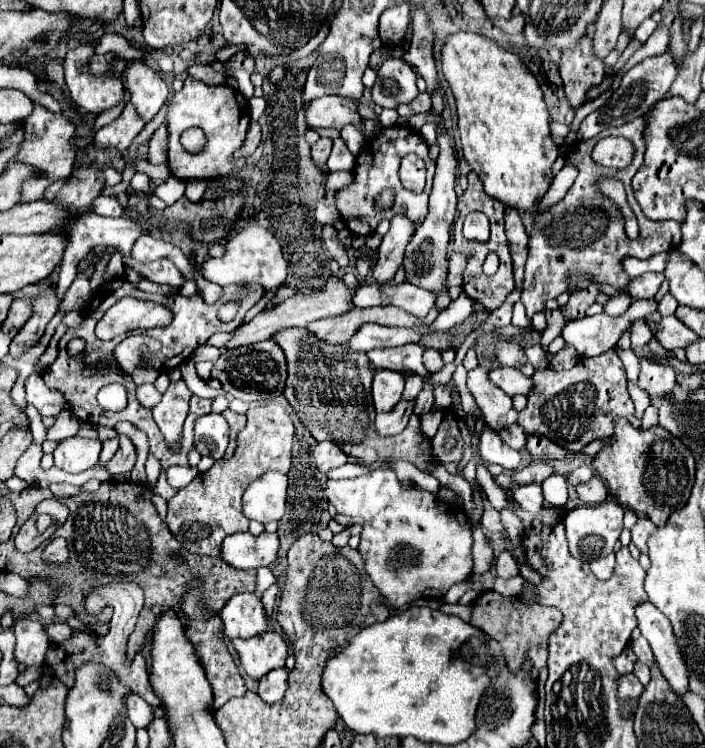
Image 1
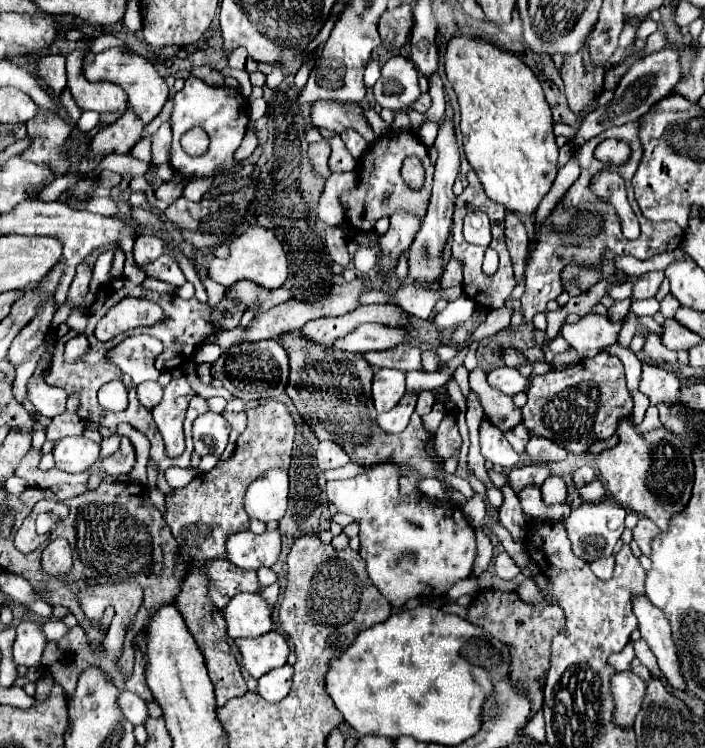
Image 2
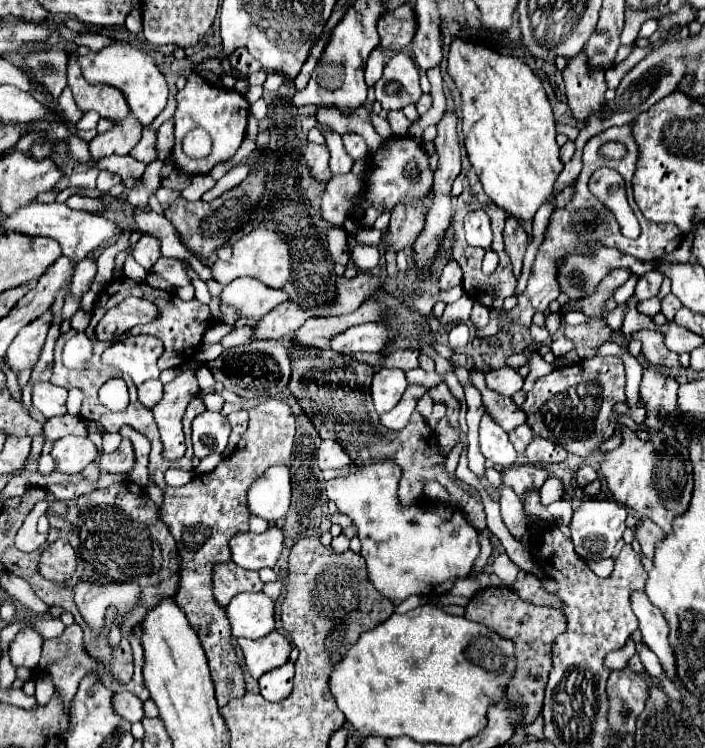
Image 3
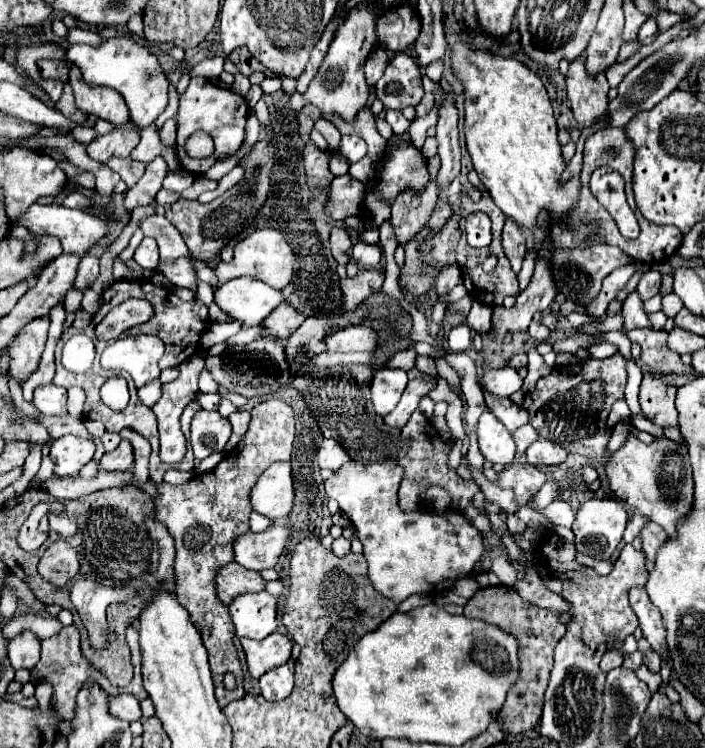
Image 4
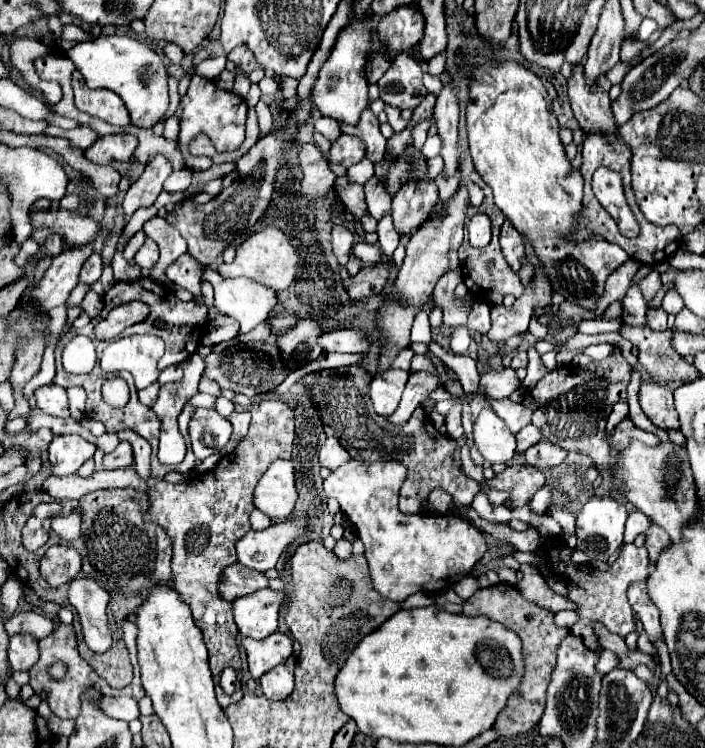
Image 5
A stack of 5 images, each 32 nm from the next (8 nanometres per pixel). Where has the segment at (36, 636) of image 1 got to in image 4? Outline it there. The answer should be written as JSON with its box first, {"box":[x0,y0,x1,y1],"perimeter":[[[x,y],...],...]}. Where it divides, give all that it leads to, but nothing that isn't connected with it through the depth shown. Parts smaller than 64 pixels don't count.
{"box":[8,632,40,670],"perimeter":[[[22,632],[14,636],[8,644],[8,660],[14,670],[34,668],[40,660],[40,640],[32,632]]]}

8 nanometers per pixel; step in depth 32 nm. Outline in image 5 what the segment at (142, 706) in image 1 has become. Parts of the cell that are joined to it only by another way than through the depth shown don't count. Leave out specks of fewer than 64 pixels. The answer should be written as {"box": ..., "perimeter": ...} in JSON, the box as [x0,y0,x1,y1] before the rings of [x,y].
{"box":[98,696,138,720],"perimeter":[[[100,696],[98,698],[98,708],[110,716],[110,718],[118,718],[118,720],[134,720],[138,718],[138,706],[136,706],[136,700],[130,698],[130,696],[120,696],[120,698],[108,698],[108,696]]]}

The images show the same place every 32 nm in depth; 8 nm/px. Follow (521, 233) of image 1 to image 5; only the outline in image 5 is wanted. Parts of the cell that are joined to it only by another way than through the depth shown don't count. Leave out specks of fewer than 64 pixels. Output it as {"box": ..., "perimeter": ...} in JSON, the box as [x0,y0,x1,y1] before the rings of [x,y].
{"box":[500,220,526,272],"perimeter":[[[508,220],[500,228],[500,246],[502,246],[502,254],[508,260],[508,264],[518,272],[526,242],[524,242],[524,236],[520,232],[516,232],[516,228]]]}

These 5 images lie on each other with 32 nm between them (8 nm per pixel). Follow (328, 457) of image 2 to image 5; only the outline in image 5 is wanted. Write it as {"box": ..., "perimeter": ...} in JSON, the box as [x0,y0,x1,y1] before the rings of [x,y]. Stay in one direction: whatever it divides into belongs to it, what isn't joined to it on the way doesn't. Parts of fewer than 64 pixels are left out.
{"box":[318,438,350,470],"perimeter":[[[326,438],[318,456],[320,456],[320,464],[330,470],[336,470],[338,466],[342,466],[344,462],[350,460],[348,452],[344,450],[344,446],[336,438]]]}

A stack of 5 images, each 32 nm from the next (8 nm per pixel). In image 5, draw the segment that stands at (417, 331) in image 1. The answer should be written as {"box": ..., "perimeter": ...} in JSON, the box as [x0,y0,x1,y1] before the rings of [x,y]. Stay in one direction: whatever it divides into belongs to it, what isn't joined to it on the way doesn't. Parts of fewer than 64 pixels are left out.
{"box":[318,328,368,353],"perimeter":[[[347,328],[323,333],[318,344],[324,352],[331,353],[364,353],[368,346],[364,332],[352,332]]]}

